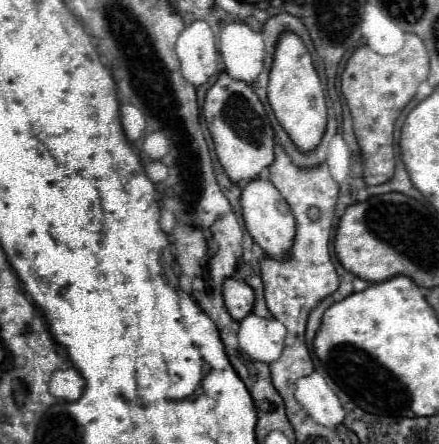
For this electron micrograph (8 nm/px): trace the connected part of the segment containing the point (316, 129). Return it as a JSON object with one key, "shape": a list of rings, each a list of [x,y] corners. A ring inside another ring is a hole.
{"shape":[[[291,30],[281,32],[281,36],[277,40],[273,66],[269,72],[267,98],[269,98],[269,104],[271,104],[279,124],[291,136],[295,146],[299,146],[299,150],[303,150],[303,152],[313,150],[321,142],[323,132],[325,132],[325,122],[327,122],[325,94],[323,94],[323,88],[321,88],[321,82],[319,82],[319,76],[313,66],[313,58],[311,58],[309,50],[305,48],[303,40]]]}

